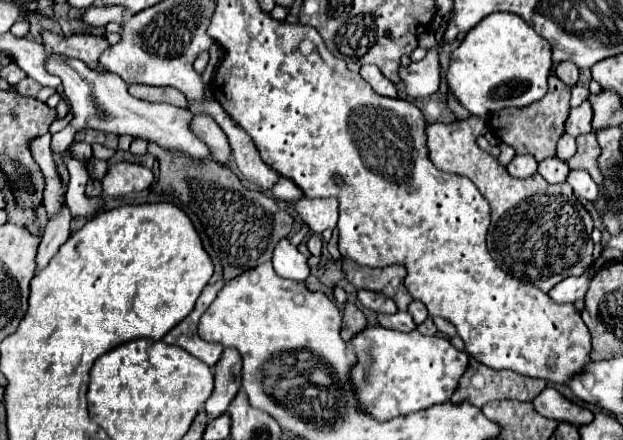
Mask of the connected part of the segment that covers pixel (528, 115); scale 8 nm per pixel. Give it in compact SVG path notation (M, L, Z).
M555 74L549 76L549 92L527 108L505 108L489 116L491 130L497 138L515 148L517 154L531 154L537 162L543 158L555 156L555 144L563 134L563 124L569 114L569 96L571 88L565 86Z

